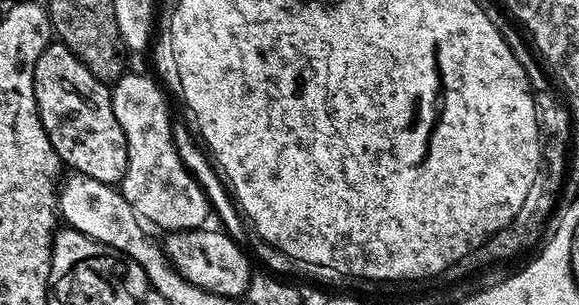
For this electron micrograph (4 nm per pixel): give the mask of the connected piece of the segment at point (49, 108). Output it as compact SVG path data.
M51 42L39 54L33 71L37 113L51 146L66 169L87 174L95 182L120 185L127 170L127 138L115 118L113 94L106 81L95 78L69 47Z

